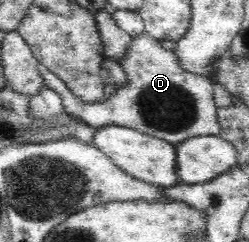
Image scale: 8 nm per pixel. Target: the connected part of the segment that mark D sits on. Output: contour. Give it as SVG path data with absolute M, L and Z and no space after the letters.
M146 32L132 37L119 64L126 72L126 85L116 88L116 93L106 101L95 104L80 103L66 83L45 65L38 63L38 72L44 85L61 95L65 112L88 125L129 127L176 145L191 137L219 135L221 123L214 99L214 83L182 70L174 51L162 48L159 40Z

